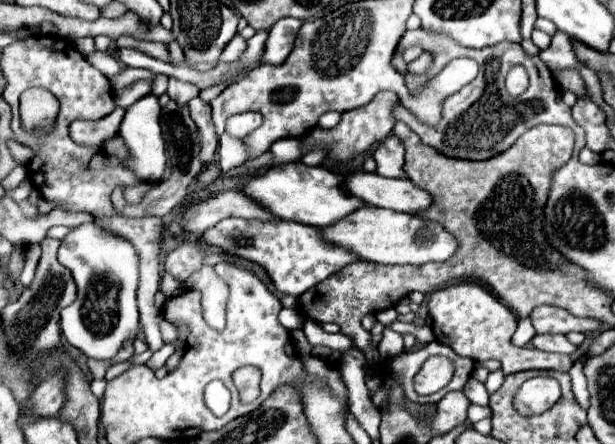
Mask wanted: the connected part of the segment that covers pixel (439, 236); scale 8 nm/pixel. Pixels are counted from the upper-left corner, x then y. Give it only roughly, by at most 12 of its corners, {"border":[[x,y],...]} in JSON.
{"border":[[368,205],[320,229],[360,261],[446,261],[456,239],[434,221]]}

